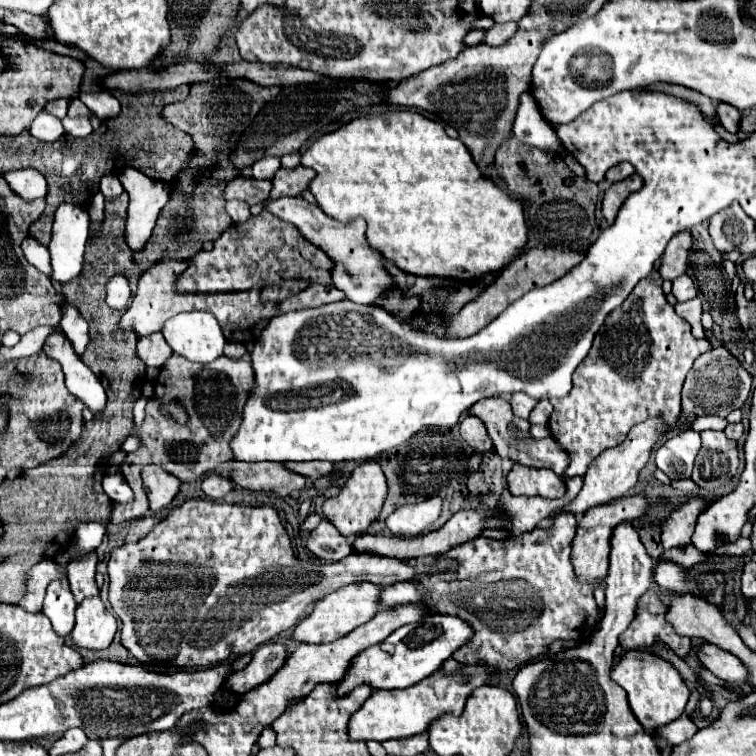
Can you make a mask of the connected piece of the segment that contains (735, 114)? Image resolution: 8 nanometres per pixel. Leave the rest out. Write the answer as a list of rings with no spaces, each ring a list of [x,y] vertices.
[[[726,103],[718,105],[716,107],[716,113],[718,113],[718,119],[720,119],[720,125],[730,131],[730,133],[738,133],[738,125],[740,125],[740,111],[736,107],[730,107]]]

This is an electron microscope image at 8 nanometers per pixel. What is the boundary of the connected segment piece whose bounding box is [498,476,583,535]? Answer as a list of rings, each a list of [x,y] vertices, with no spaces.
[[[576,476],[576,479],[566,479],[566,495],[560,499],[528,499],[528,497],[514,497],[508,489],[502,493],[502,501],[498,507],[504,507],[512,515],[512,523],[508,523],[508,529],[512,535],[528,533],[532,531],[542,519],[554,515],[556,511],[564,509],[574,497],[580,493],[583,486],[583,477]]]

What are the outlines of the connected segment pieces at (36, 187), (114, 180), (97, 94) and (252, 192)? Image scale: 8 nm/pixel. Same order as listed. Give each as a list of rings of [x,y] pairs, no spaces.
[[[36,169],[8,171],[8,173],[4,173],[4,179],[12,187],[12,191],[26,201],[46,197],[46,177]]]
[[[112,173],[104,175],[100,181],[100,191],[104,193],[106,199],[116,199],[120,195],[120,179]]]
[[[94,91],[94,93],[80,93],[82,103],[94,111],[100,119],[112,119],[121,112],[121,104],[110,91]]]
[[[236,177],[232,183],[228,183],[224,195],[226,199],[242,199],[248,205],[264,203],[268,193],[272,189],[270,181],[256,181],[254,177]]]

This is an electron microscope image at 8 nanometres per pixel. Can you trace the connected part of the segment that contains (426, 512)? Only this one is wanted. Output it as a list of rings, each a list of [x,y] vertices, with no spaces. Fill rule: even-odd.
[[[432,497],[416,505],[398,507],[388,519],[386,527],[396,537],[416,537],[424,533],[442,513],[442,499]]]

